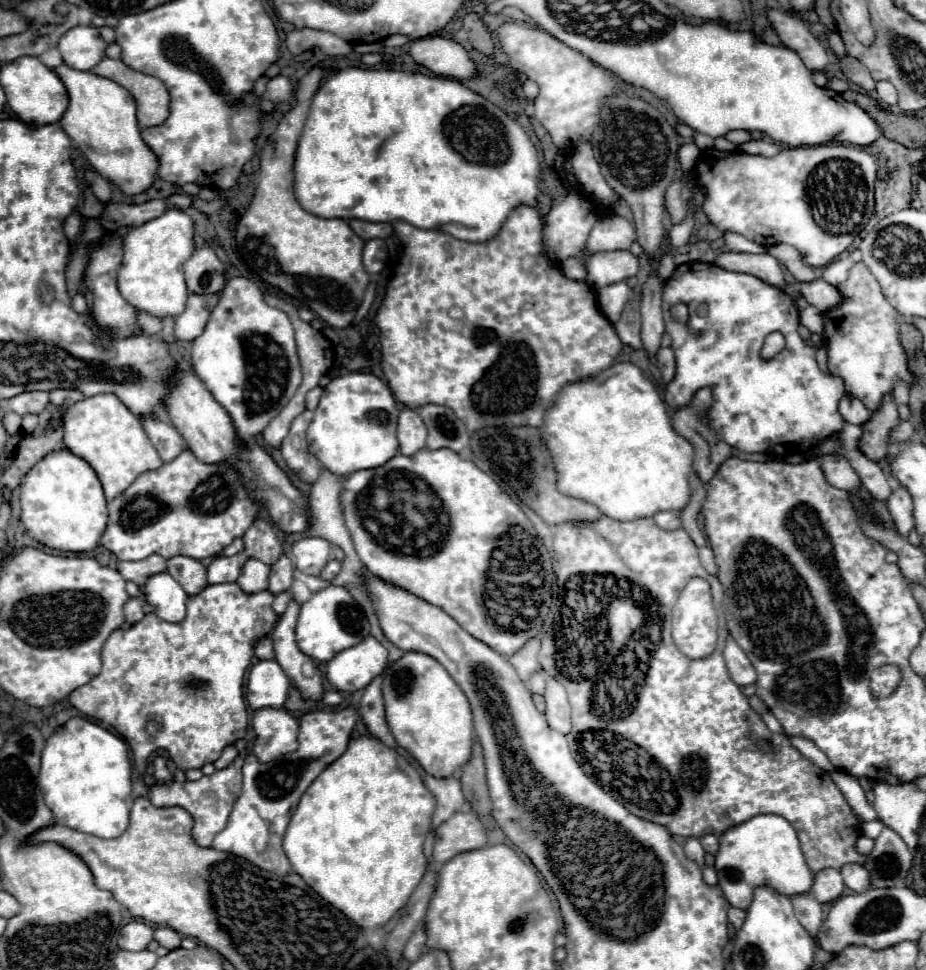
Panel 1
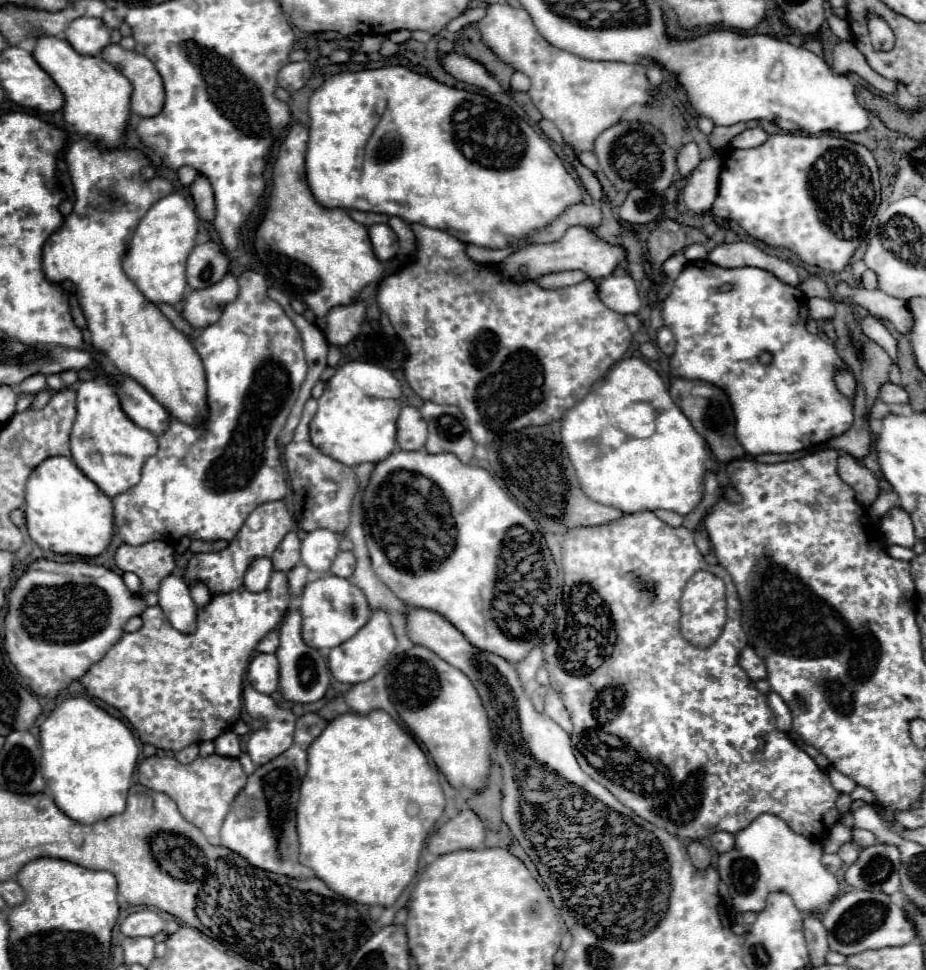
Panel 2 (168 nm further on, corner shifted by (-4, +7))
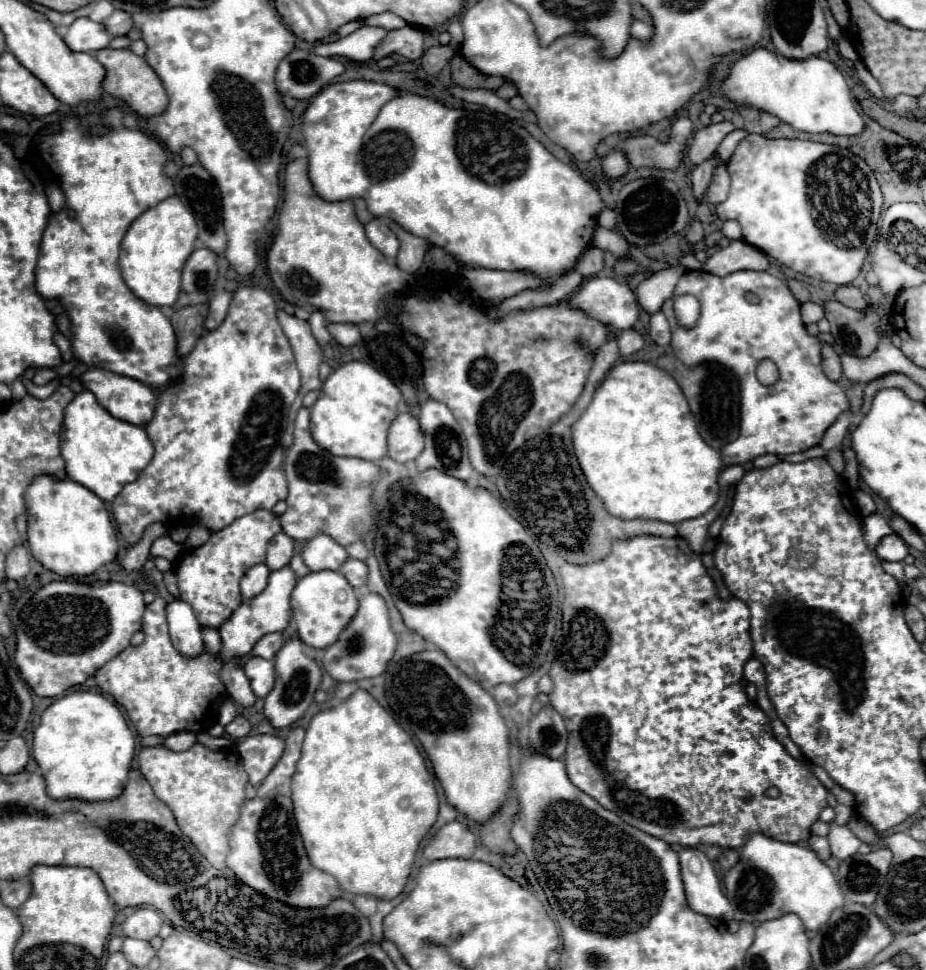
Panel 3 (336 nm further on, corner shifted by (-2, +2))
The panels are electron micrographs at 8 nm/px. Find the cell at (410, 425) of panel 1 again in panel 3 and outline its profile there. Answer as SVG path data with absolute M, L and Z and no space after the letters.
M409 412L399 414L391 422L387 446L389 446L389 456L393 460L397 462L415 460L425 446L425 434L419 426L419 420Z

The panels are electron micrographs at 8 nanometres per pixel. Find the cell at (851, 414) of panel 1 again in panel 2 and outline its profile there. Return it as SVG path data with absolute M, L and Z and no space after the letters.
M841 369L837 371L835 375L835 383L837 383L837 389L845 395L845 397L853 397L855 395L855 389L857 389L857 381L853 381L853 373L849 373L847 369Z

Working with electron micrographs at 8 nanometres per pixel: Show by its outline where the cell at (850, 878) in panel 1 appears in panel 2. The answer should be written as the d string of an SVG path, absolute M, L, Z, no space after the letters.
M847 843L847 845L843 845L843 847L839 849L837 855L839 855L841 861L849 867L849 865L853 865L853 861L857 861L857 857L859 857L859 849L857 849L857 845Z

